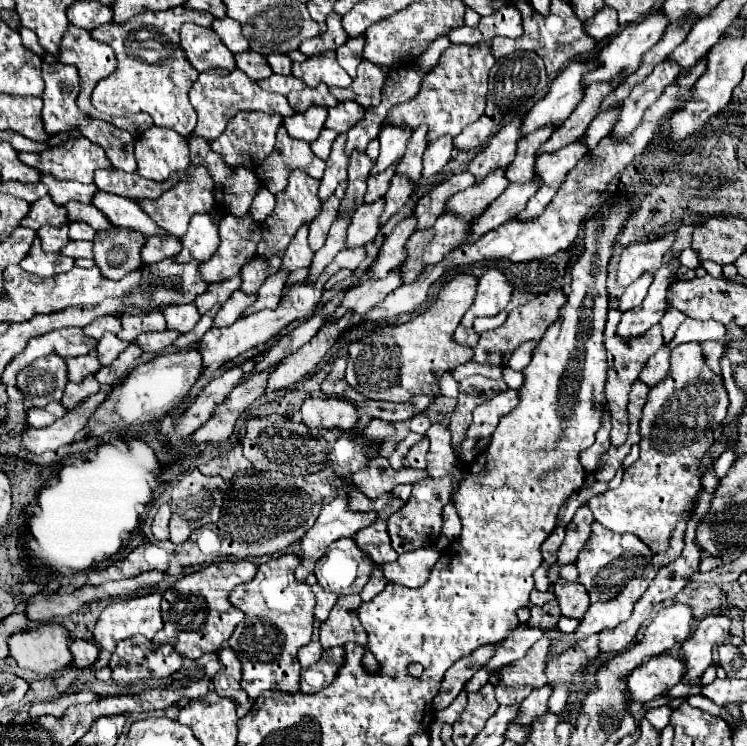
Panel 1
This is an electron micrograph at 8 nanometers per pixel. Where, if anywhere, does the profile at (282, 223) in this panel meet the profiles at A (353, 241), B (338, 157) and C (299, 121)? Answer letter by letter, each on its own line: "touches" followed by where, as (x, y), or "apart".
A: apart
B: touches (317, 192)
C: apart

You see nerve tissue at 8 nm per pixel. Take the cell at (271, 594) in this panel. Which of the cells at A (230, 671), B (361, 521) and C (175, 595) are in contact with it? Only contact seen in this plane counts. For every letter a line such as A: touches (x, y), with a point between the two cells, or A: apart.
A: touches (241, 671)
B: touches (295, 574)
C: touches (237, 607)

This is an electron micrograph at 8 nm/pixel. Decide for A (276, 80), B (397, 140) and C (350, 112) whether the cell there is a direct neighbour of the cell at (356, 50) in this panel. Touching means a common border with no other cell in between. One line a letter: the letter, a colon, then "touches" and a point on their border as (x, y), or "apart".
A: apart
B: apart
C: apart

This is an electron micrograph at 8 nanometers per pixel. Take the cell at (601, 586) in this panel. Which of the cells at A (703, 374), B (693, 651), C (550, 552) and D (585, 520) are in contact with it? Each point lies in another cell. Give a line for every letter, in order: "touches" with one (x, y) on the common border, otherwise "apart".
A: touches (626, 532)
B: apart
C: apart
D: touches (585, 543)

